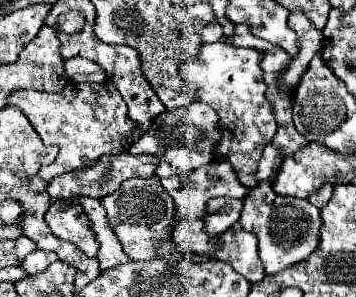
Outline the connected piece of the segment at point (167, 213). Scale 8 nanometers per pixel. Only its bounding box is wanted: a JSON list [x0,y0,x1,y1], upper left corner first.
[101,177,175,261]

